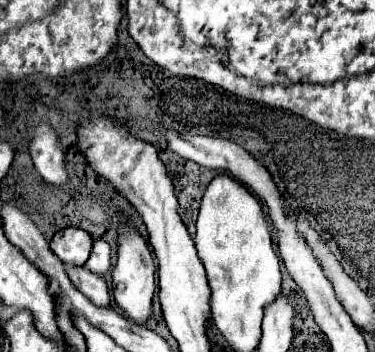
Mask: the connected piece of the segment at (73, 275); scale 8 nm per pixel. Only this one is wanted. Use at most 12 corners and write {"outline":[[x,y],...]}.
{"outline":[[71,267],[69,279],[93,305],[109,307],[105,279],[85,267]]}

